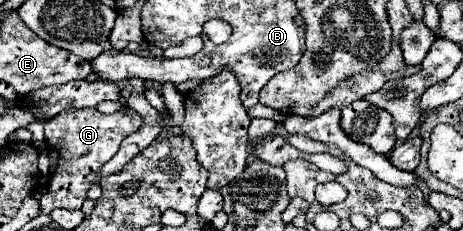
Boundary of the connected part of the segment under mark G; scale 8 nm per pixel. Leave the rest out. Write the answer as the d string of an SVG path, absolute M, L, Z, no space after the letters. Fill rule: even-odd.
M96 108L66 110L44 122L50 154L50 192L40 198L42 214L50 214L56 208L80 210L86 200L86 192L98 182L100 168L118 152L120 142L142 124L140 114L132 108L124 108L116 114L102 114Z

